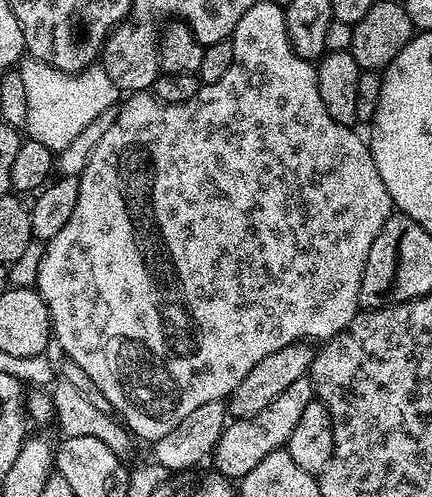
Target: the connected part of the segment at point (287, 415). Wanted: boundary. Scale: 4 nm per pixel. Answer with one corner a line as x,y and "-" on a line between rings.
306,377
283,389
283,393
279,393
279,397
275,397
267,409
260,410
253,417
226,422
225,432
219,437
211,456
211,464
217,470
214,472
226,480
240,481
247,473
251,473
251,469
255,469
255,465
259,465
259,461
263,461
263,457
267,457
267,453
275,453
288,444
299,417
307,410
307,405
314,401
313,380

